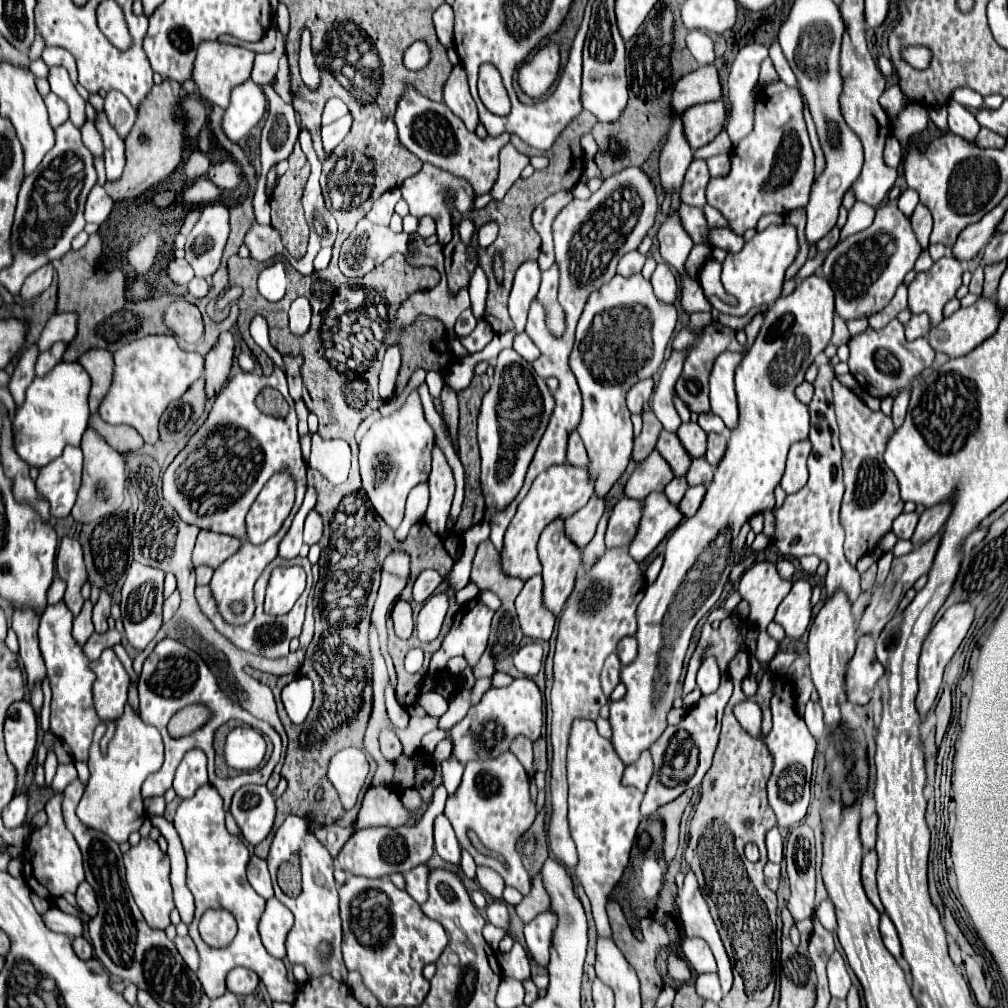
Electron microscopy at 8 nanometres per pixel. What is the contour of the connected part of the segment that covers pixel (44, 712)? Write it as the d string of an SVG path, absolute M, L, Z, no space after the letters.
M48 677L44 679L44 682L42 683L42 691L44 695L44 702L43 706L40 712L40 728L44 730L44 732L49 731L50 726L50 713L51 713L51 699L52 699L52 691L50 688L50 682L48 680Z

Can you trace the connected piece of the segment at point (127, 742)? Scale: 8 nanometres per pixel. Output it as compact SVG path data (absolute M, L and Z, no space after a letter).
M126 706L122 718L116 720L116 734L108 744L108 752L102 754L98 748L98 738L94 740L90 748L90 782L84 790L84 796L76 808L76 816L92 830L108 834L114 842L126 842L128 836L136 830L140 830L146 810L142 804L140 788L144 780L158 772L164 760L164 748L160 732L154 726L148 726L140 720L138 714L132 712L130 706Z

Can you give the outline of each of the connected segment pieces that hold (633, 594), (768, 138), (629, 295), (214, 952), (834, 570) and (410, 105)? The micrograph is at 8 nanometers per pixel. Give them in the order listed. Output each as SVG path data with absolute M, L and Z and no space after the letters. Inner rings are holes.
M606 548L606 552L596 560L594 566L578 570L574 592L564 604L558 620L558 638L554 652L554 686L550 694L552 706L552 760L550 760L550 798L552 814L546 828L548 848L552 856L562 864L576 866L576 848L568 830L568 780L566 780L566 748L572 720L588 718L596 720L600 708L608 702L598 674L606 656L616 650L616 644L624 636L636 634L636 606L640 604L646 590L646 578L626 550Z
M784 82L764 86L756 98L752 132L732 148L730 172L710 178L706 202L722 212L728 228L738 236L754 228L764 214L788 214L794 208L806 208L814 182L814 152L802 110L804 102L796 88Z
M642 274L630 278L614 276L600 290L592 292L586 302L576 328L570 368L584 398L582 420L576 432L582 436L590 456L588 474L594 480L594 494L600 498L604 498L622 476L632 454L632 422L624 396L632 384L656 374L674 326L676 308L662 304ZM658 308L662 314L656 314ZM664 310L670 310L670 314L666 316Z
M204 784L198 788L198 792L184 800L174 816L174 828L182 840L186 860L188 860L188 888L196 902L196 914L194 922L190 926L190 936L198 948L200 954L200 968L198 968L198 980L202 982L204 992L210 1000L222 996L226 992L226 974L236 968L248 968L260 976L260 980L266 984L268 994L274 1002L288 1002L292 1004L298 992L298 986L286 978L286 966L282 960L268 954L264 948L260 936L258 936L258 920L264 912L264 900L252 890L252 886L246 880L246 866L250 862L250 852L246 844L230 834L224 826L224 810L222 810L222 798L216 792L212 784ZM208 908L224 908L234 914L238 922L238 934L236 940L230 942L228 948L210 948L198 934L198 922L202 914Z
M822 364L814 380L814 398L810 402L810 416L812 416L812 428L810 428L812 452L808 456L810 478L800 492L788 494L784 504L778 510L774 510L776 530L772 536L772 544L784 556L802 558L802 556L816 554L818 558L826 560L828 596L834 594L834 588L842 588L848 594L850 602L854 602L860 596L860 574L846 560L844 550L842 550L844 532L842 532L838 514L840 514L840 500L844 494L844 482L842 482L842 466L840 466L842 448L838 440L838 426L836 426L834 404L832 404L832 386L830 386L832 378L834 378L832 368L828 364Z
M412 86L406 88L394 120L398 126L400 142L422 162L430 162L432 166L438 166L458 178L466 178L472 184L476 196L486 194L494 186L498 178L498 152L508 144L508 134L496 138L488 136L486 140L480 140L474 132L466 130L462 120L458 120L458 116L454 116L454 112L446 108L446 104L432 102Z

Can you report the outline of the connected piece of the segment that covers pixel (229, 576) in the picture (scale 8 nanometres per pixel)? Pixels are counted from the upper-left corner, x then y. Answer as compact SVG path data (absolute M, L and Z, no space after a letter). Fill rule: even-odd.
M280 530L276 536L272 536L268 542L264 542L264 544L260 544L260 546L252 546L252 544L246 542L246 544L240 548L240 552L236 552L234 556L230 556L230 560L224 562L224 564L214 572L214 576L212 576L212 580L210 580L210 590L212 590L212 594L214 594L216 608L218 608L220 616L224 616L224 620L226 620L228 624L234 624L234 626L246 624L246 622L252 618L252 614L254 614L254 598L252 598L254 592L252 592L252 588L254 588L258 576L262 574L262 570L276 558L276 554L278 554L278 544L280 544L282 536L284 536L284 530ZM234 600L246 602L244 614L236 616L236 614L230 612L228 606L230 606L230 602L234 602Z

